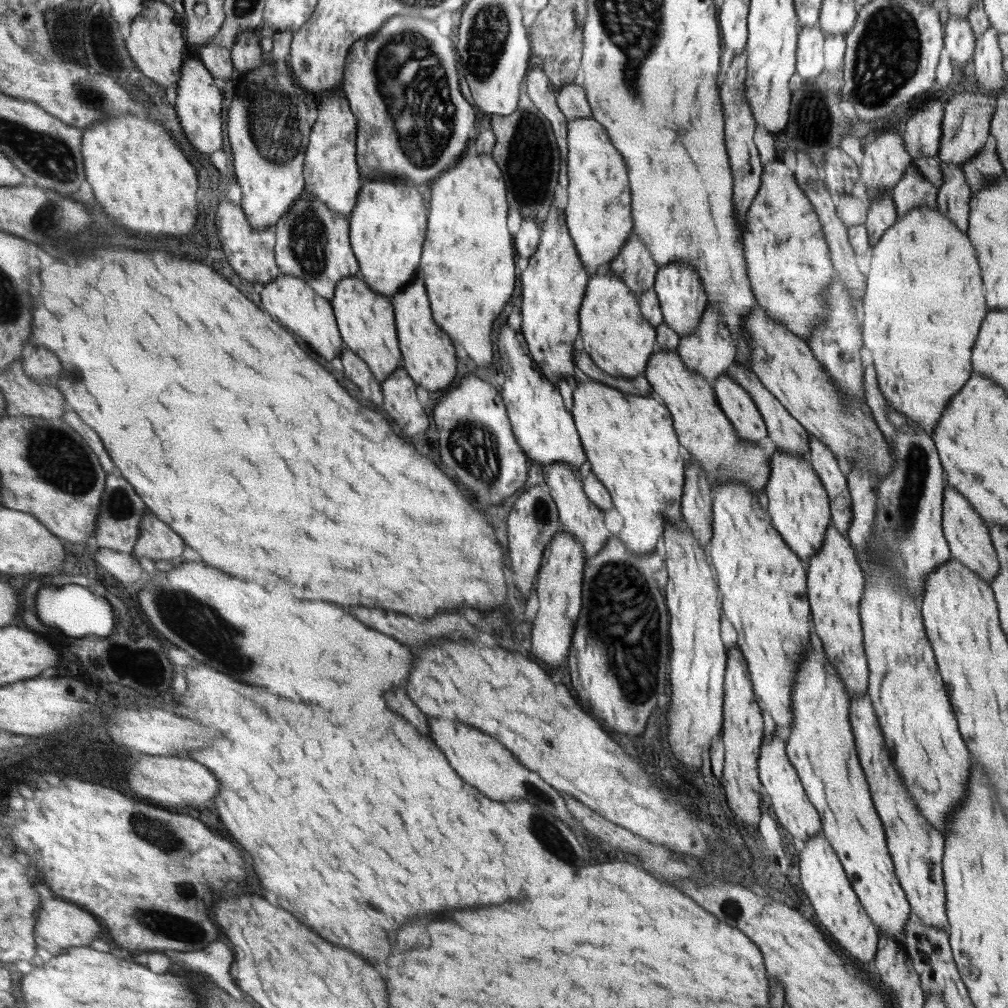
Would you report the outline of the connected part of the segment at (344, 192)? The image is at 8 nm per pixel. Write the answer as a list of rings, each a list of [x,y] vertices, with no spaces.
[[[328,96],[318,106],[318,119],[311,126],[305,153],[303,175],[305,192],[322,201],[334,214],[349,219],[361,189],[361,174],[357,165],[357,121],[350,112],[345,96]]]

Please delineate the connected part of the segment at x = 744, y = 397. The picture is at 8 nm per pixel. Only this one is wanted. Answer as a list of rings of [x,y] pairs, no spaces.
[[[719,375],[713,389],[720,408],[740,438],[758,444],[768,436],[766,423],[756,403],[732,377]]]

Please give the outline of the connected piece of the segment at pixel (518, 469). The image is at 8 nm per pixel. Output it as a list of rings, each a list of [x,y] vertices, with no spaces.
[[[470,374],[460,385],[438,398],[432,418],[440,426],[440,456],[444,466],[454,472],[460,484],[470,490],[482,504],[498,504],[524,486],[530,460],[522,452],[507,415],[502,395],[490,383]]]

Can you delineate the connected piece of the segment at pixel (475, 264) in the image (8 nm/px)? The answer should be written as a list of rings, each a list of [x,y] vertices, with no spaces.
[[[464,154],[454,166],[440,173],[432,184],[428,232],[422,250],[420,274],[424,278],[436,324],[444,328],[452,342],[461,344],[478,366],[488,366],[494,358],[492,322],[510,300],[516,284],[514,242],[508,231],[506,183],[499,164],[486,154]]]

